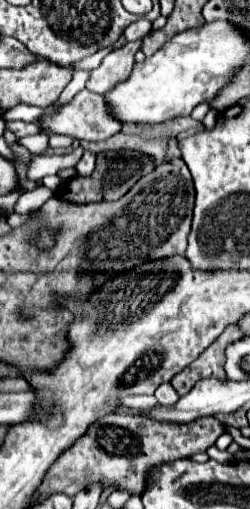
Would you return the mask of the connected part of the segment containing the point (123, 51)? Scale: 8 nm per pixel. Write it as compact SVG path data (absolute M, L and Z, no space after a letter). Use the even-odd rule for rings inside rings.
M141 41L127 43L125 47L121 47L117 51L111 51L101 61L101 65L91 71L91 77L89 77L85 87L93 93L107 93L115 85L123 83L133 71L133 65L135 65L133 57L139 51L139 45L141 45Z

